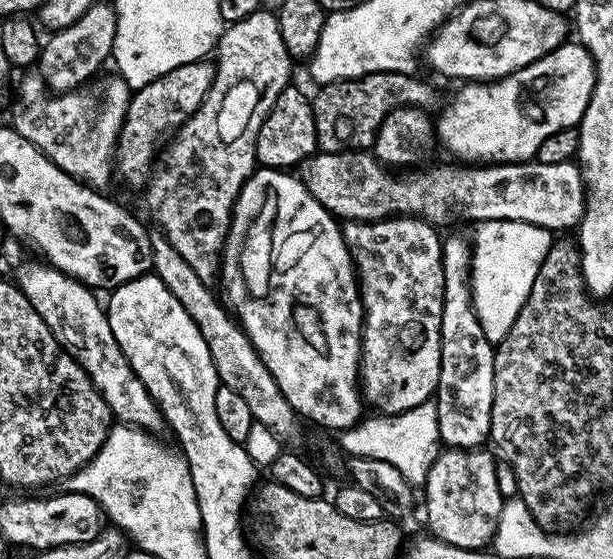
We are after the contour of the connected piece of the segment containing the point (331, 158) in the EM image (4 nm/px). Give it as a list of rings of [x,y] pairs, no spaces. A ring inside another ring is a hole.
[[[317,151],[298,166],[298,176],[306,187],[306,191],[310,191],[310,195],[314,199],[318,199],[318,203],[322,203],[324,209],[328,210],[333,217],[343,219],[344,221],[382,221],[385,217],[421,217],[424,221],[429,221],[430,224],[437,227],[452,225],[455,221],[472,221],[471,223],[482,221],[517,221],[518,223],[534,223],[538,227],[549,231],[572,229],[576,224],[579,226],[583,222],[586,186],[584,177],[580,174],[580,166],[575,160],[567,161],[566,163],[542,163],[533,159],[531,161],[509,161],[507,163],[484,163],[479,167],[469,167],[464,163],[452,164],[456,165],[433,164],[431,167],[417,168],[415,171],[389,171],[380,164],[380,160],[375,155],[368,151],[353,151],[351,153],[321,153]]]

